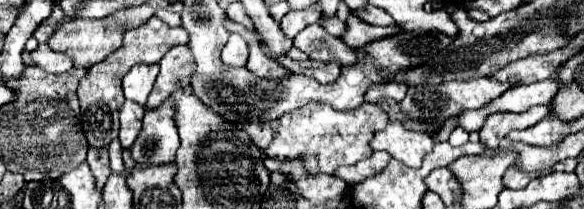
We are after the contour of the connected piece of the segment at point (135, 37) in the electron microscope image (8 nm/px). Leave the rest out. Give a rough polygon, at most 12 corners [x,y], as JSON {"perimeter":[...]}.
{"perimeter":[[152,17],[78,85],[90,147],[118,137],[122,77],[188,43]]}

